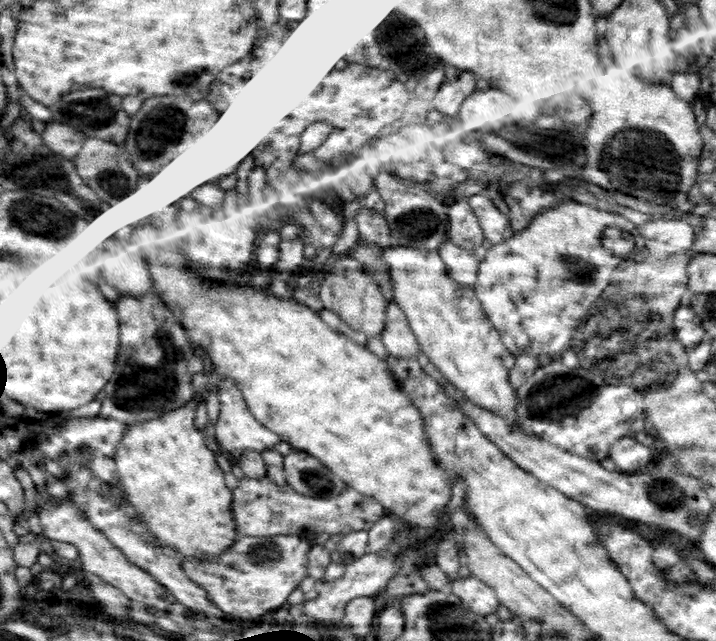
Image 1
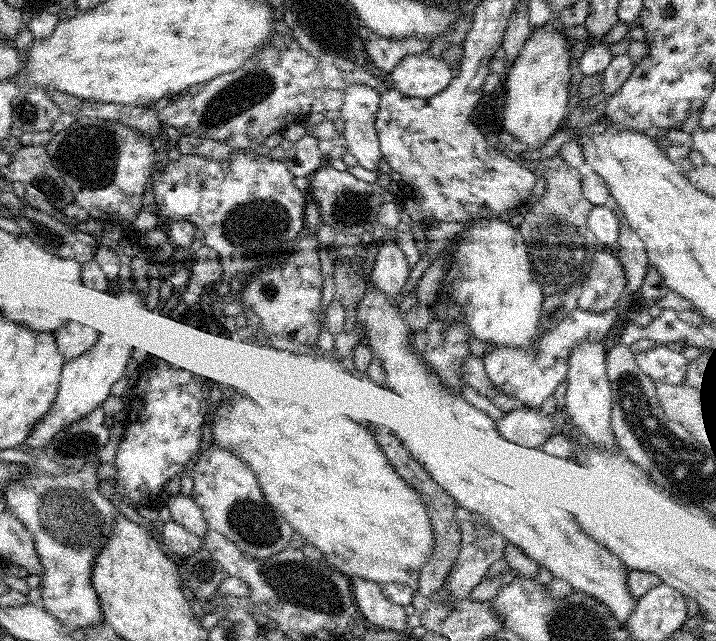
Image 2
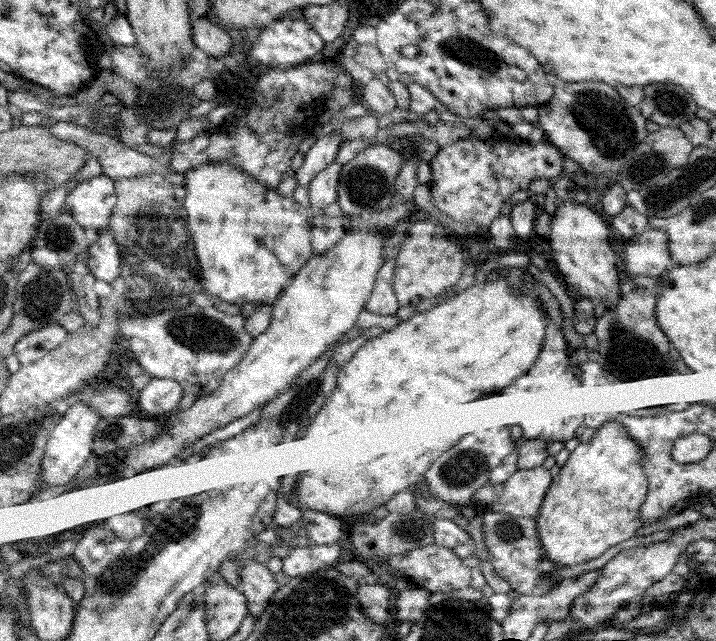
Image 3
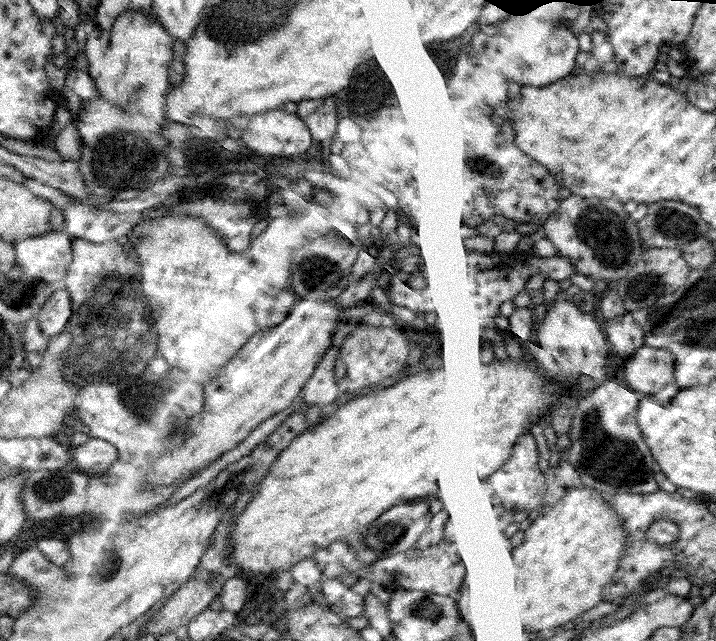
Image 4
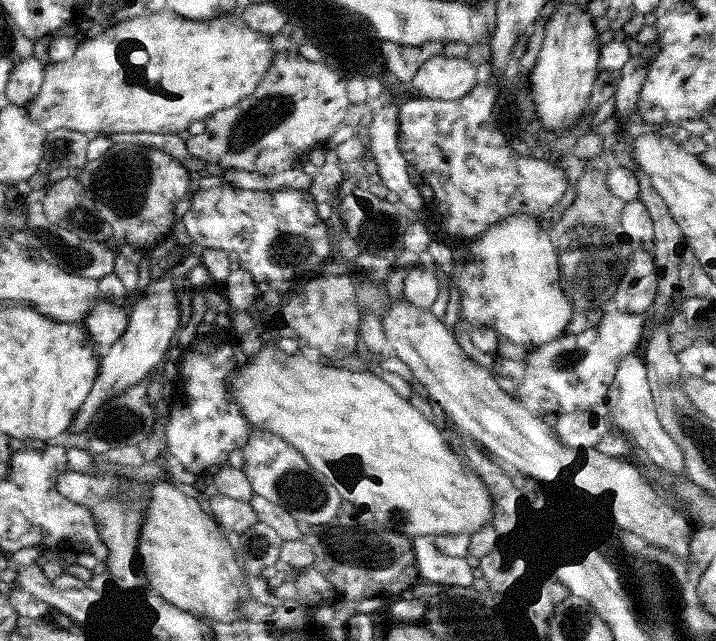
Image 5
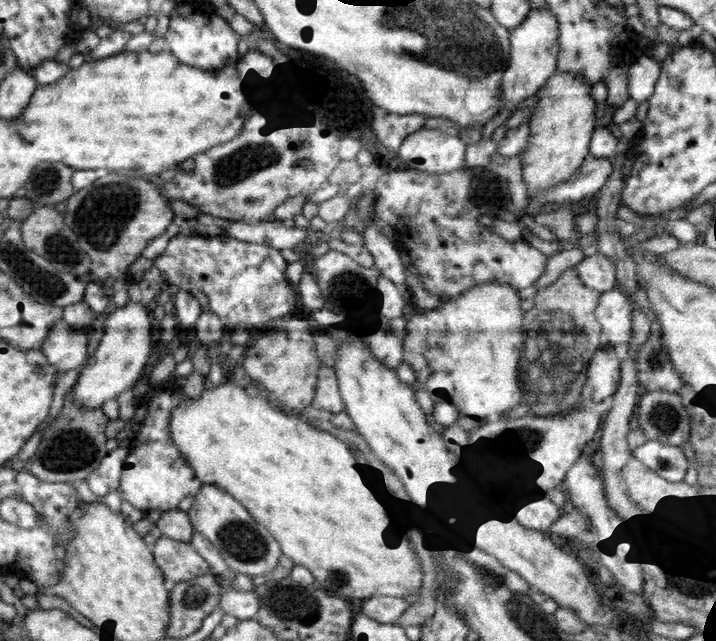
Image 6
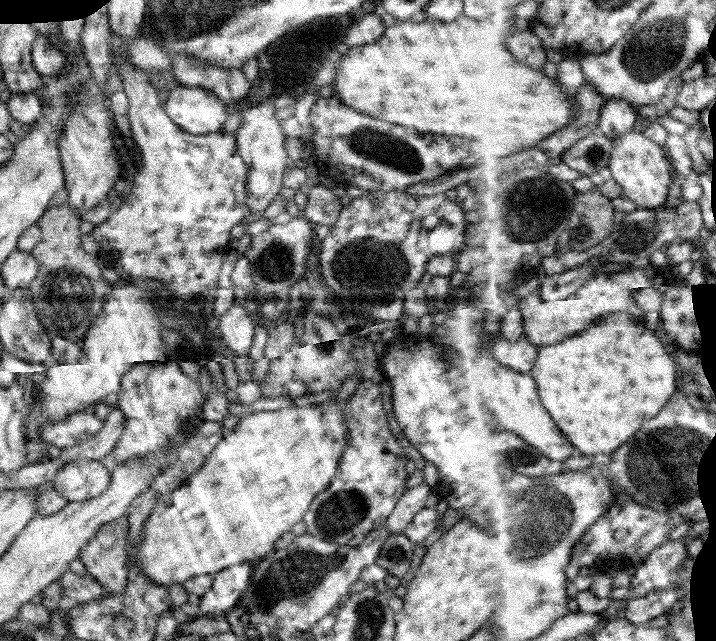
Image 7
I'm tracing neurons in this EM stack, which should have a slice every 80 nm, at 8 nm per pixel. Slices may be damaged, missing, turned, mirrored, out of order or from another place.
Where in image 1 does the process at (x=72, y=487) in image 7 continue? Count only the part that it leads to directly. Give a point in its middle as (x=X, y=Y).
(x=626, y=454)

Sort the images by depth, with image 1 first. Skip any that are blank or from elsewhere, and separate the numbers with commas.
1, 4, 3, 6, 5, 2, 7

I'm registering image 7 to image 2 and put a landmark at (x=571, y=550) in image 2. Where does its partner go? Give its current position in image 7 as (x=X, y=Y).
(x=15, y=568)

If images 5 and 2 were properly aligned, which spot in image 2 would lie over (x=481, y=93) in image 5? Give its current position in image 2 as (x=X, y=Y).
(x=455, y=96)

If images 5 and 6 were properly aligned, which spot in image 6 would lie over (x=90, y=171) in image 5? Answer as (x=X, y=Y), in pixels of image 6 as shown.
(x=71, y=201)

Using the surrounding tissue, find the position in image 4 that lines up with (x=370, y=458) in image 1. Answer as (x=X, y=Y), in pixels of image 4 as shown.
(x=335, y=505)

